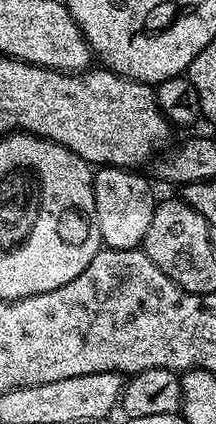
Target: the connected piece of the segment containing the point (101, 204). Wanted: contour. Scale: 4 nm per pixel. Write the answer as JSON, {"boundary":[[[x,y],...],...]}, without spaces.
{"boundary":[[[102,166],[94,172],[94,197],[96,198],[96,226],[107,248],[128,250],[139,247],[148,234],[156,197],[150,184],[141,176],[141,171],[128,168]]]}

